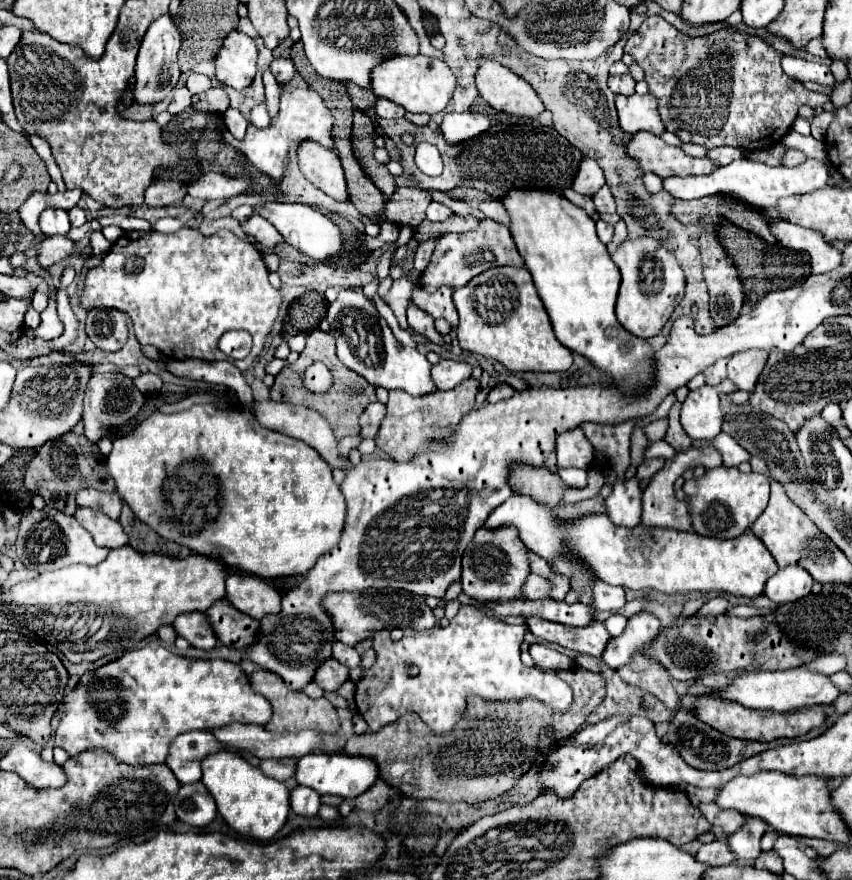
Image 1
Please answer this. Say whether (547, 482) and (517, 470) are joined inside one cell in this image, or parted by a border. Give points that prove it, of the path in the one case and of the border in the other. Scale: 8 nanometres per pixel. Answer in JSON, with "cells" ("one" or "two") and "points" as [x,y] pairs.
{"cells":"one","points":[[532,480]]}

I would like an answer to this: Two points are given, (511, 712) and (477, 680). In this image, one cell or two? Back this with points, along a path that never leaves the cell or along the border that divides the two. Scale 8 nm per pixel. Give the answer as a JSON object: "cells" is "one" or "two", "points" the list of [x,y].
{"cells":"two","points":[[461,719],[461,716],[466,712],[468,699],[473,696],[499,702],[516,702],[522,699],[534,698],[551,710]]}

